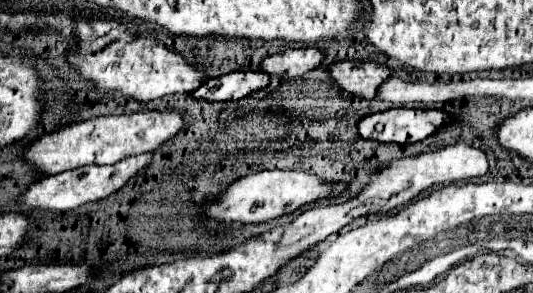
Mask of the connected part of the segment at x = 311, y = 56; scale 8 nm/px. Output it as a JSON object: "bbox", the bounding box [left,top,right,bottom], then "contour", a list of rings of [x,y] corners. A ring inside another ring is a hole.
{"bbox":[258,48,324,76],"contour":[[[294,48],[286,50],[276,56],[268,56],[260,62],[258,70],[270,76],[302,76],[308,70],[320,66],[324,60],[324,54],[316,48]]]}

